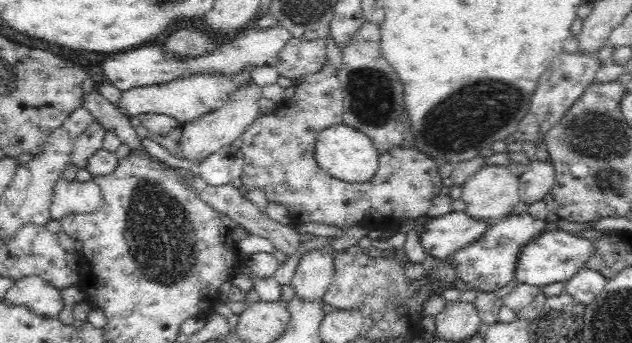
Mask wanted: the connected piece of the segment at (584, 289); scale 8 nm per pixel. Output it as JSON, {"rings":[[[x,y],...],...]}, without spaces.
{"rings":[[[583,268],[563,285],[565,292],[573,296],[579,303],[587,306],[604,291],[607,282],[608,279],[601,272]]]}

